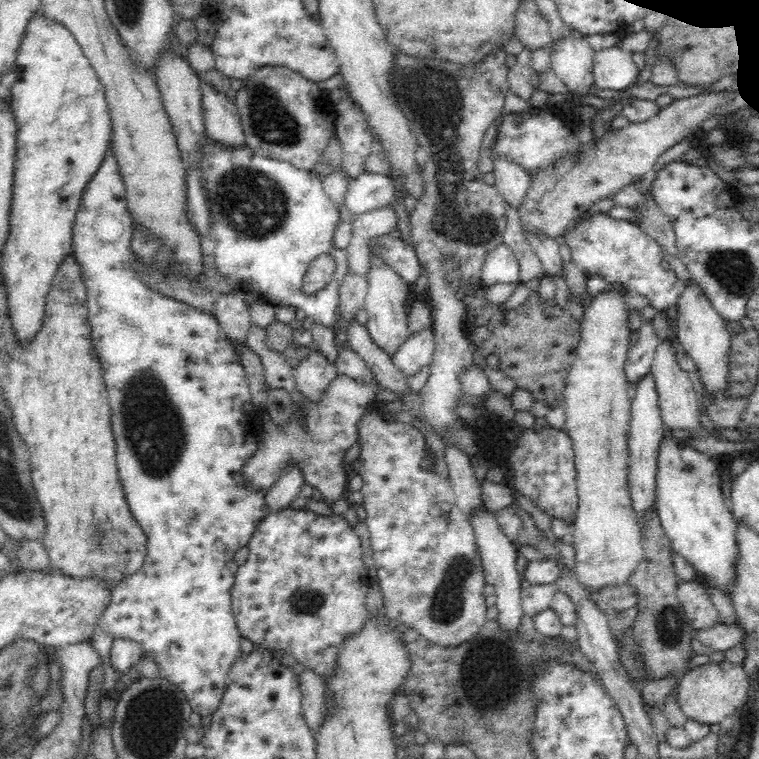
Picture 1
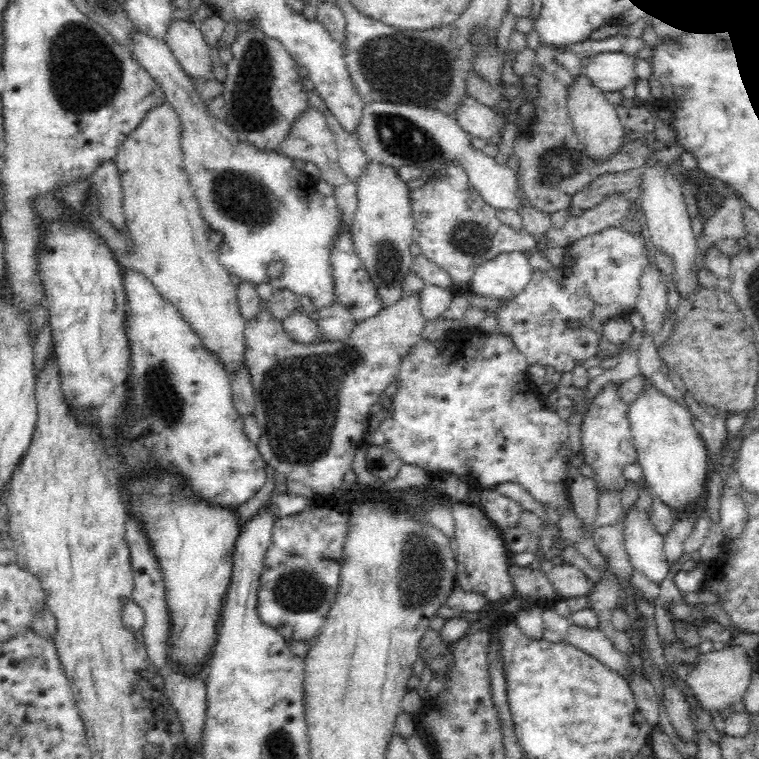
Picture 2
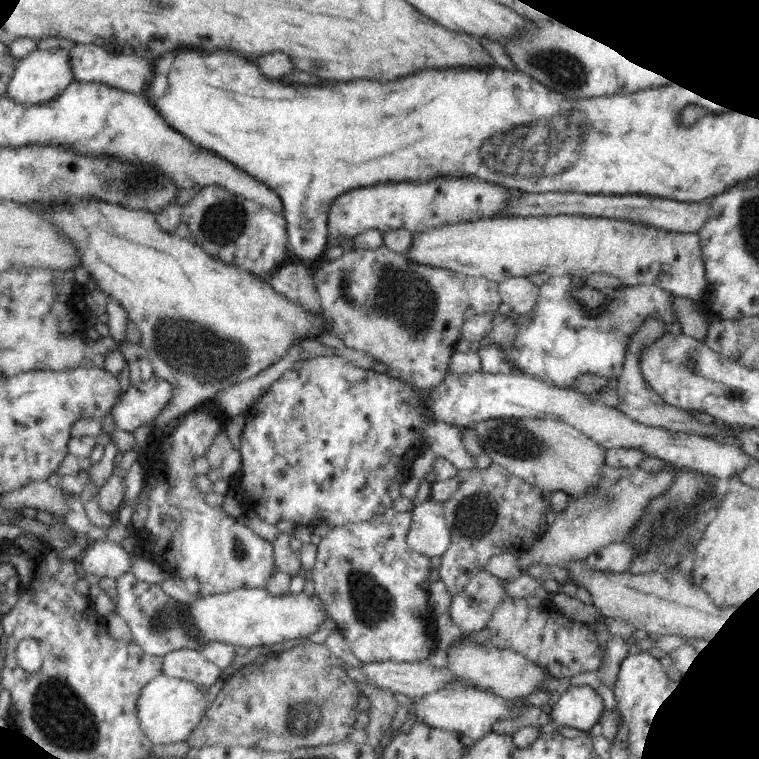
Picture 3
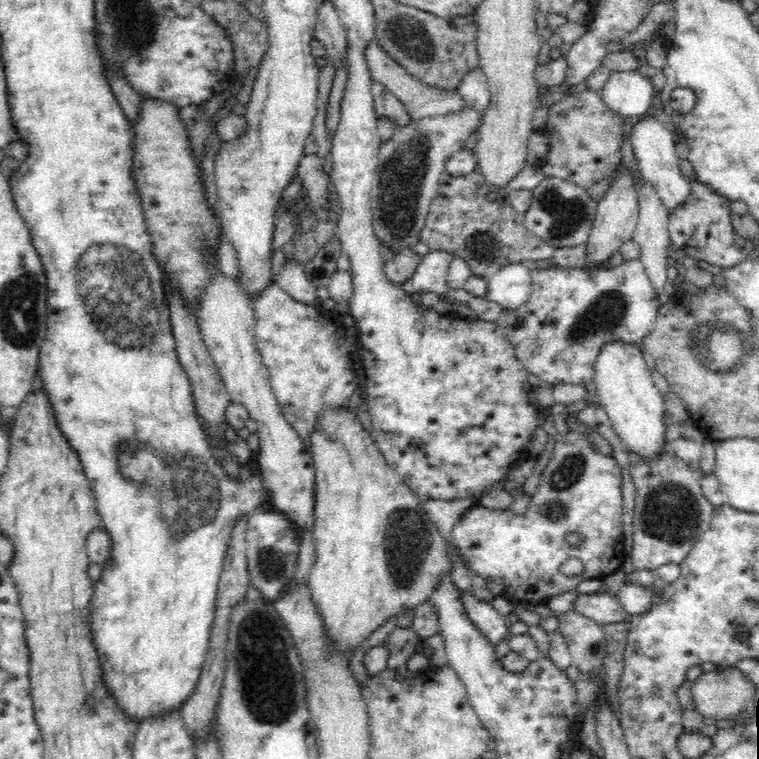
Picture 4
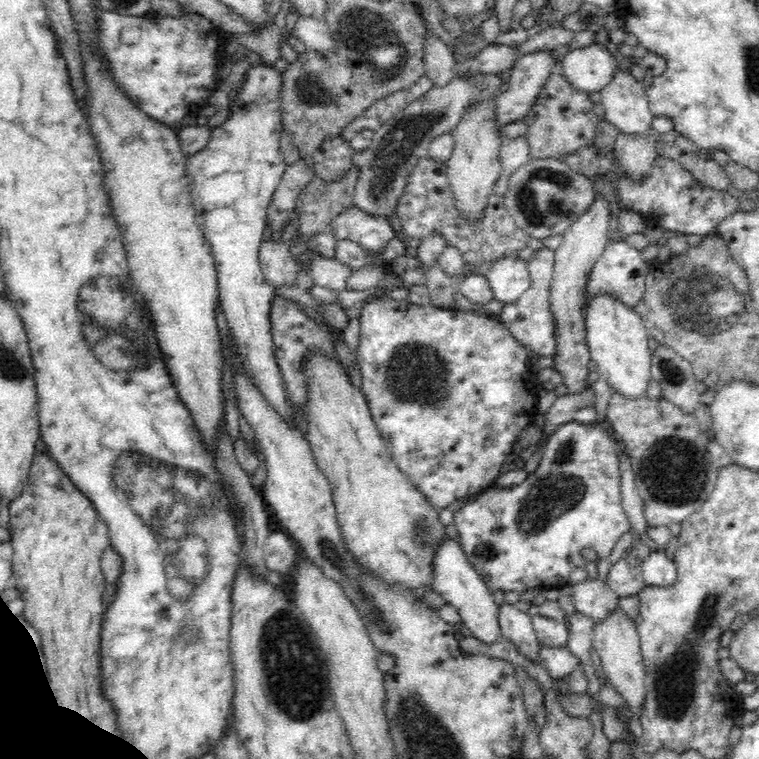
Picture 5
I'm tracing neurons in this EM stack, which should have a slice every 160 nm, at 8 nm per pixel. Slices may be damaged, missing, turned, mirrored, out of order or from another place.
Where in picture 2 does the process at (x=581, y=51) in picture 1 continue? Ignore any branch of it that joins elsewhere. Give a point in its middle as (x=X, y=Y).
(x=597, y=122)

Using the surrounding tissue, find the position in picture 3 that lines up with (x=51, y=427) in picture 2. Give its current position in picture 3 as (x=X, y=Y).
(x=462, y=58)

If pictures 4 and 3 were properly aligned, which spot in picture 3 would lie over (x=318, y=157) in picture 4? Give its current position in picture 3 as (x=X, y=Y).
(x=610, y=384)

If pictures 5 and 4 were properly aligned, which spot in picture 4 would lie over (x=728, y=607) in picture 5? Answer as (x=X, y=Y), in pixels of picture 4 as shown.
(x=709, y=645)

